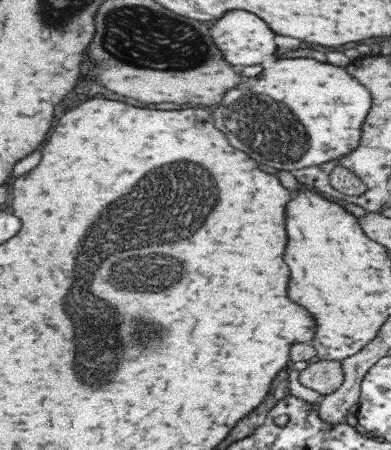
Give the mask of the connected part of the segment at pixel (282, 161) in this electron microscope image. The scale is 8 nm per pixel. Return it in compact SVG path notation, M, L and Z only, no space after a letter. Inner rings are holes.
M278 59L274 67L264 69L262 75L258 74L255 77L248 78L244 83L238 84L230 92L226 93L223 100L215 106L213 114L215 116L215 124L223 130L228 136L228 141L236 146L236 149L245 151L252 159L255 159L261 166L268 170L289 171L295 169L307 168L311 165L326 164L330 160L338 160L340 156L345 156L358 145L358 137L360 137L360 125L364 115L370 109L370 95L368 91L352 77L348 77L348 73L342 67L334 67L328 63L318 63L314 59Z

